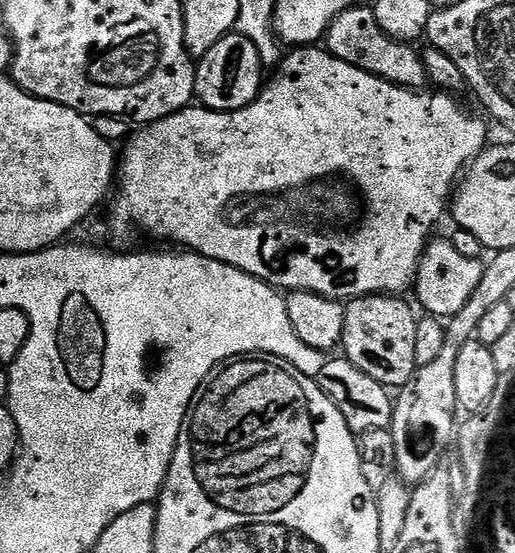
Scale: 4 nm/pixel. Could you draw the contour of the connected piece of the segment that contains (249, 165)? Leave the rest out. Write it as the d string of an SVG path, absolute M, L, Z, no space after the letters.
M297 46L290 52L293 53L290 56L288 53L272 73L273 81L270 84L268 81L257 99L247 107L234 112L216 112L204 106L190 106L134 131L124 145L125 157L120 157L115 172L113 213L109 216L109 224L117 236L129 236L137 231L146 232L157 240L170 240L177 244L173 246L223 262L286 293L314 292L329 300L342 302L358 300L360 296L401 294L408 284L410 287L414 283L417 263L421 261L423 250L434 235L433 227L440 222L444 212L446 215L451 193L459 177L474 158L485 151L489 128L475 113L465 112L456 95L444 90L429 93L429 90L414 90L392 84L335 58L321 46Z

